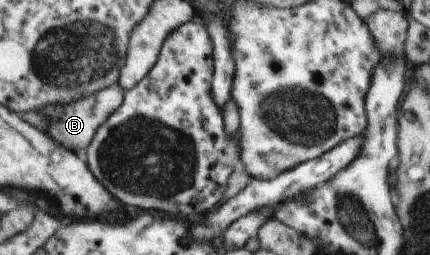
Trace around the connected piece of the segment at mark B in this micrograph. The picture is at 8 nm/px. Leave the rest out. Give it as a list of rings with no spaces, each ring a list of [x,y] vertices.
[[[118,82],[110,86],[110,88],[103,88],[93,95],[85,96],[82,100],[74,102],[74,104],[48,106],[46,110],[42,110],[42,114],[46,114],[48,120],[50,120],[48,134],[50,134],[54,140],[58,140],[58,142],[60,142],[64,148],[68,148],[68,150],[88,148],[88,146],[92,144],[96,132],[98,132],[106,120],[123,105],[125,94],[125,88]]]

